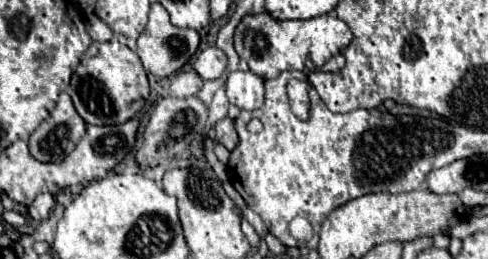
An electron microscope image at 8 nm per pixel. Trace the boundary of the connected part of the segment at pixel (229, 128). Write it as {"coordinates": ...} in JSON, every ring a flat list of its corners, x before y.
{"coordinates":[[229,117,221,119,221,121,215,125,215,139,217,139,221,145,225,145,229,151,233,151,235,145,239,143,239,135,237,135,235,123,233,123]]}

